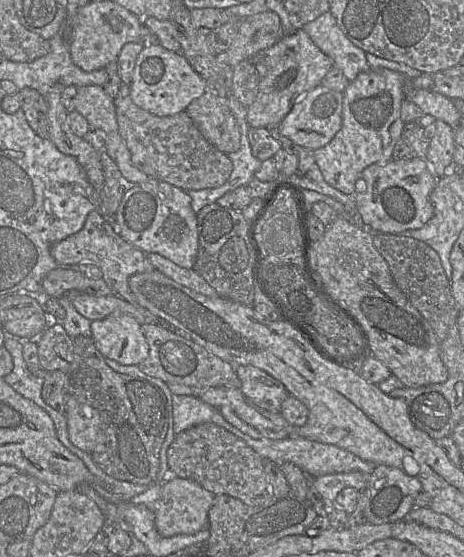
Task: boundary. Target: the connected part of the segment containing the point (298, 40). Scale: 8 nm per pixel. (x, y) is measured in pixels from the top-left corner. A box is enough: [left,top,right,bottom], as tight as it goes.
[247,29,334,129]

